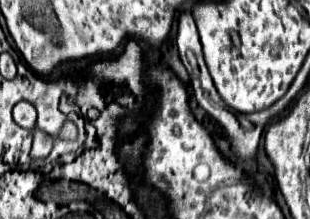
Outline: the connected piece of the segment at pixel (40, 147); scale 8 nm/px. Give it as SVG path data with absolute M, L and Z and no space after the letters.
M36 131L34 133L34 145L32 145L30 152L31 158L46 157L50 153L50 149L52 149L52 137L48 137L42 131Z

